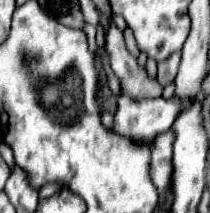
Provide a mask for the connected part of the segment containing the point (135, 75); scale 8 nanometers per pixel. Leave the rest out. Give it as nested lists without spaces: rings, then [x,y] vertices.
[[[109,21],[109,27],[105,31],[105,51],[109,55],[113,73],[121,81],[125,95],[129,95],[131,99],[147,99],[161,95],[163,87],[155,79],[149,79],[145,69],[137,65],[137,59],[125,47],[123,33],[113,21]]]

